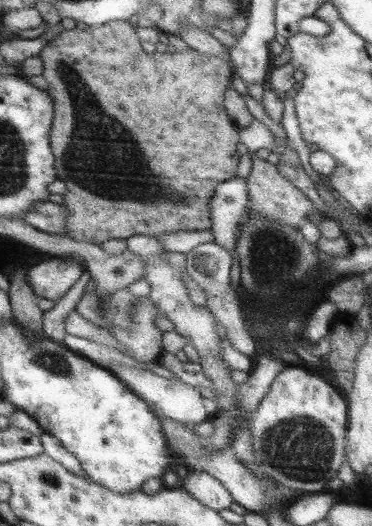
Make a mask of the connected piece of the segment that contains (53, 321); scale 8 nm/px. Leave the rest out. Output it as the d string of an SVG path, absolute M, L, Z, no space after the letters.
M84 271L75 283L61 296L54 306L42 314L42 334L55 343L62 343L65 337L63 320L74 310L75 303L82 296L83 288L90 278L90 273Z

